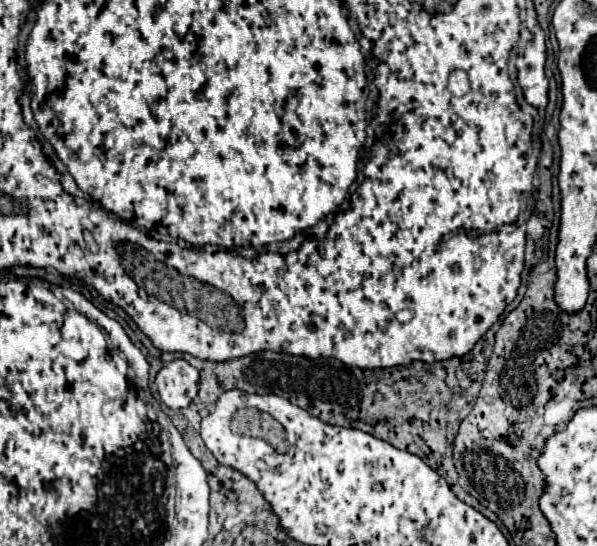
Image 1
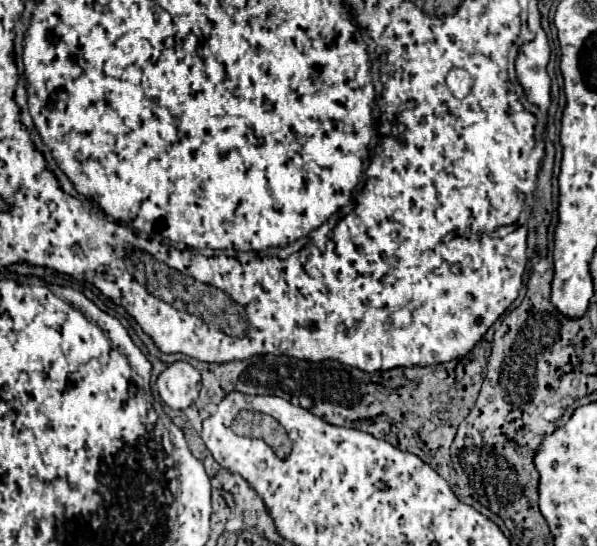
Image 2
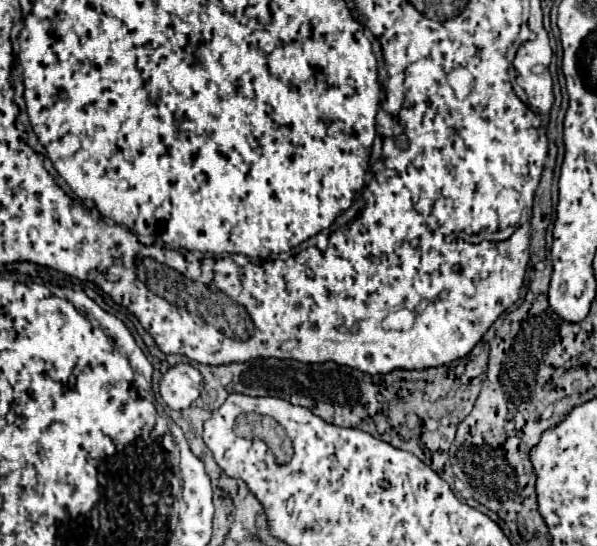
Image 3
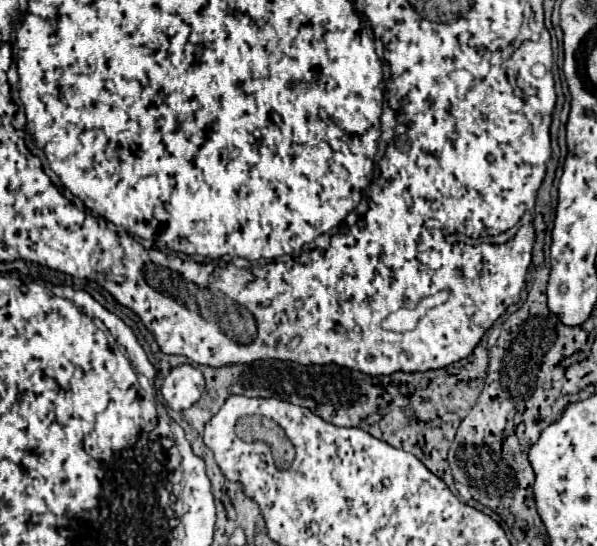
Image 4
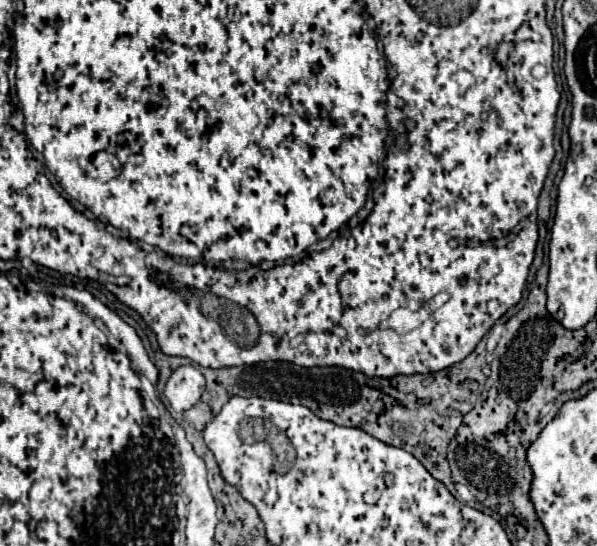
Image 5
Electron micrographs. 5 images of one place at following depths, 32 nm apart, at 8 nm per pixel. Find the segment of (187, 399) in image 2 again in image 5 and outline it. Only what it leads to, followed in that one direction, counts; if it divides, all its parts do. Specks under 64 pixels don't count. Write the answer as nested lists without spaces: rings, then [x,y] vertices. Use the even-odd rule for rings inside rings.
[[[180,366],[172,372],[164,394],[176,412],[184,412],[200,400],[204,386],[206,380],[194,366]]]

